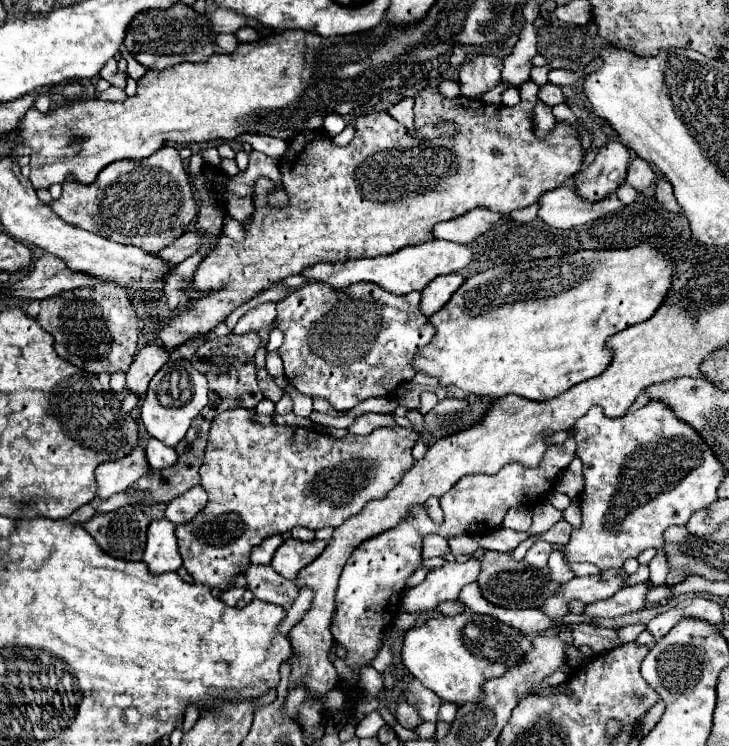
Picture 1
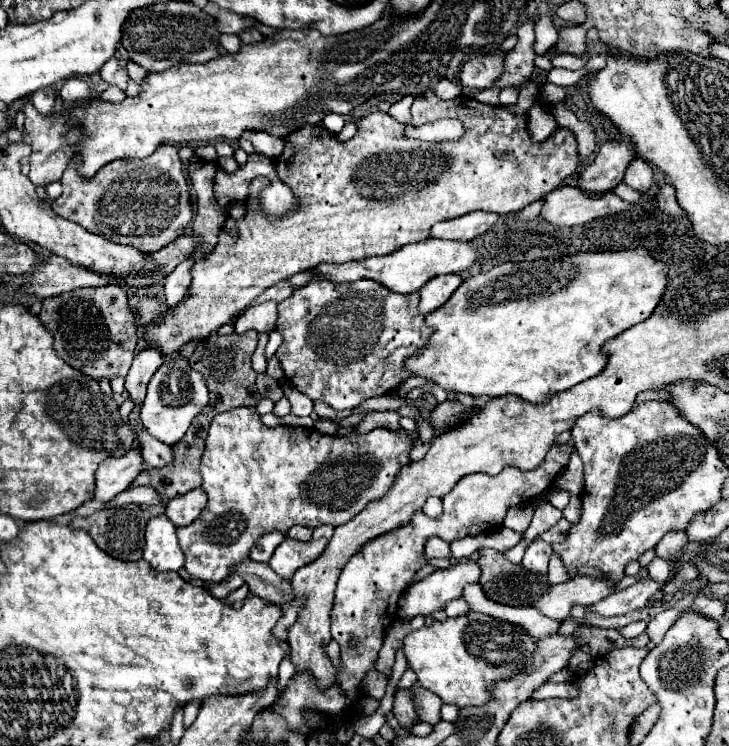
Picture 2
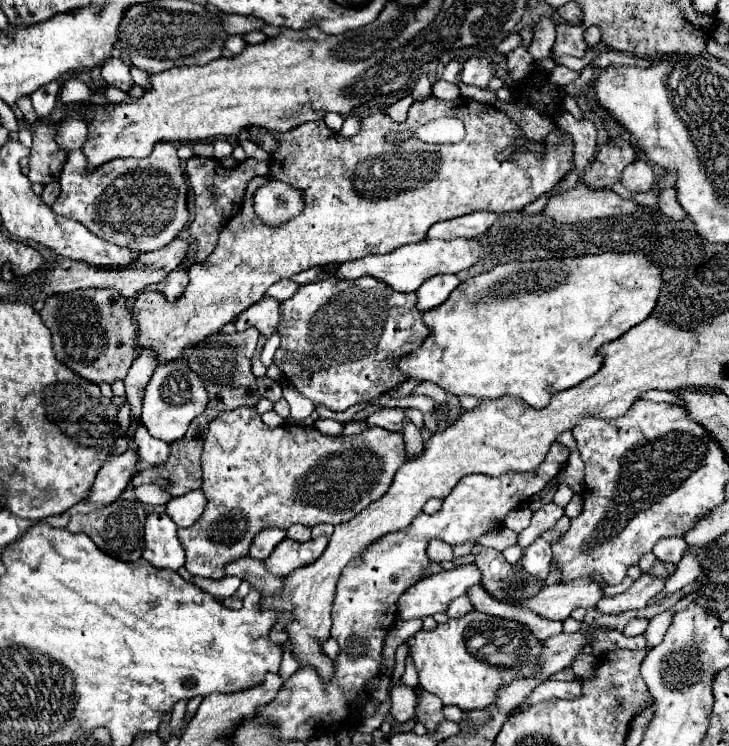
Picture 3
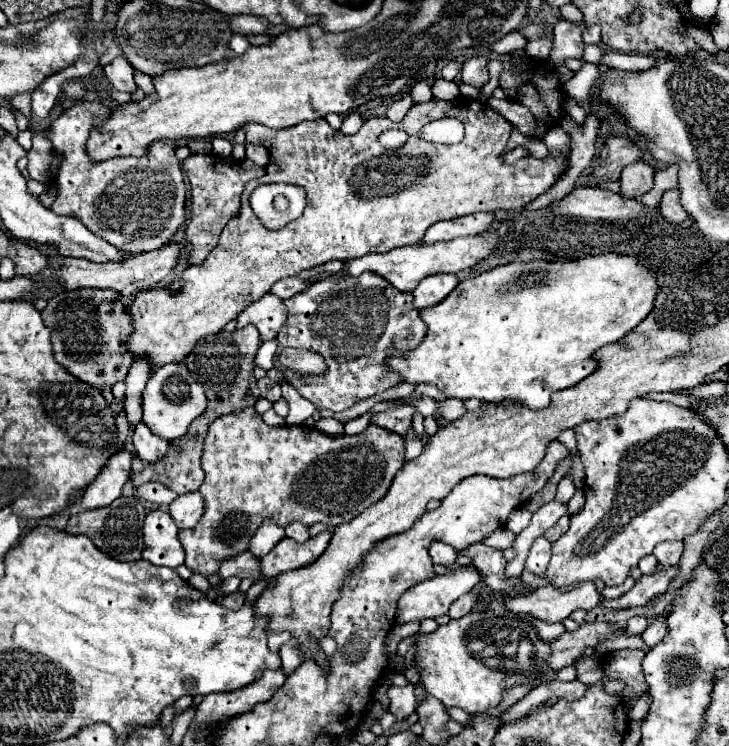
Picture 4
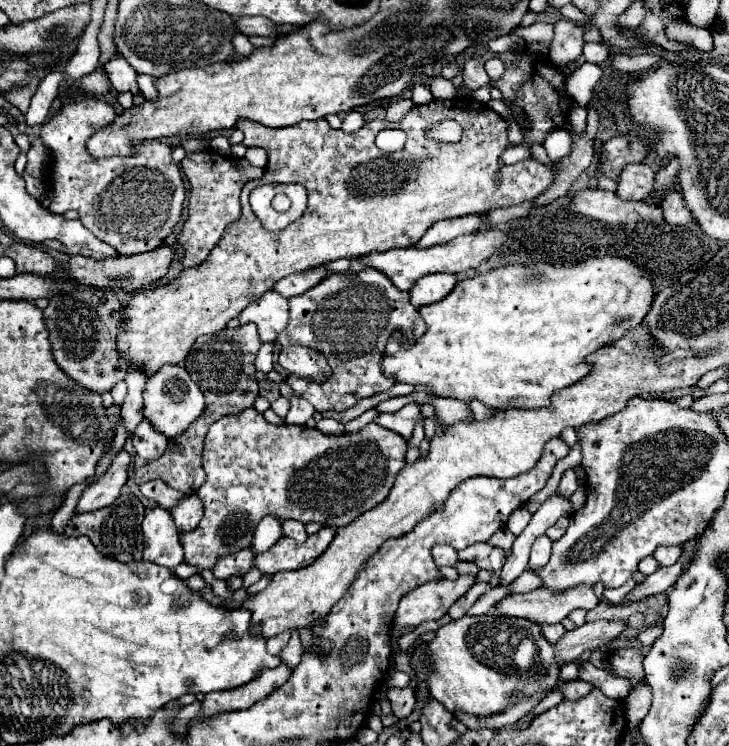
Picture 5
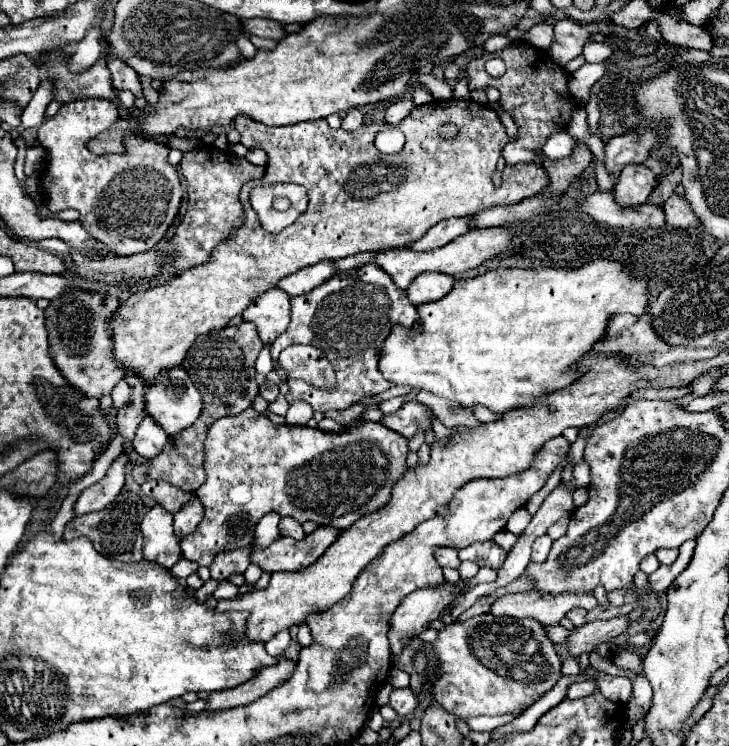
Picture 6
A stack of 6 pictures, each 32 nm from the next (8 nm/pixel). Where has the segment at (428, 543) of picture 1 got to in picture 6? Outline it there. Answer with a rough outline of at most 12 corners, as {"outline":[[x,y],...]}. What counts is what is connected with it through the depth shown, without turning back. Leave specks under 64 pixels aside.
{"outline":[[446,546],[436,550],[442,568],[458,570],[462,564],[458,552]]}

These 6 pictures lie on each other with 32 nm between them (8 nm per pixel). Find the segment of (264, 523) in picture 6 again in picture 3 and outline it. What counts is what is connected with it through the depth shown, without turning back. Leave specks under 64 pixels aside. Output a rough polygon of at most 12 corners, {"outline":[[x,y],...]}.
{"outline":[[264,528],[250,556],[264,560],[286,538],[286,530]]}

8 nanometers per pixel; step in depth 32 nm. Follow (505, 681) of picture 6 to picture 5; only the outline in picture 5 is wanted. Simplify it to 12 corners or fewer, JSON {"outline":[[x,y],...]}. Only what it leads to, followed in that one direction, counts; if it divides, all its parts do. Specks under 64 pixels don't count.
{"outline":[[464,616],[428,642],[430,694],[494,716],[560,680],[540,624]]}

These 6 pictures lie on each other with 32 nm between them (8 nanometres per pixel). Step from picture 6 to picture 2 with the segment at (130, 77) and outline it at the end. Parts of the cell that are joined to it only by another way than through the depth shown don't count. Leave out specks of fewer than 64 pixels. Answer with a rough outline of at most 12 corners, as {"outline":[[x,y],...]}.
{"outline":[[118,58],[108,60],[100,70],[104,82],[126,90],[128,70]]}

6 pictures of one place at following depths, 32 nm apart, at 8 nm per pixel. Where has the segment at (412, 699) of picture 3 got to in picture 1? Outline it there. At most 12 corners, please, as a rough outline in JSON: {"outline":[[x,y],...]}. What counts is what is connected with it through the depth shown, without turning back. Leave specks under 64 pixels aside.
{"outline":[[404,694],[398,698],[396,720],[414,730],[420,722],[418,712]]}

